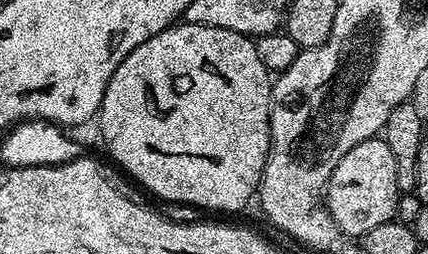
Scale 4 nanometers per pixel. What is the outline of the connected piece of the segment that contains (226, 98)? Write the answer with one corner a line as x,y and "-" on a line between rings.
176,23
165,31
153,35
141,47
137,47
113,71
113,79
109,79
109,87
105,87
105,95
101,99
101,107
97,114
99,129
103,132
103,141
107,144
107,153
136,181
144,185
151,193
164,197
167,201
180,201
183,205
200,205
203,209
220,209
223,213
235,213
247,205
247,200
256,196
259,183
263,179
263,168
267,163
267,153
271,149
271,87
272,74
267,72
265,63
261,63
261,55
257,55
255,41
246,33
229,31
225,27
209,27
208,25
188,25

